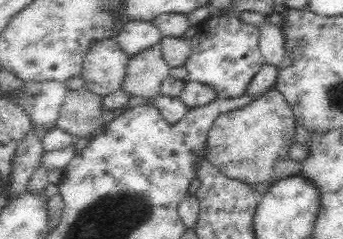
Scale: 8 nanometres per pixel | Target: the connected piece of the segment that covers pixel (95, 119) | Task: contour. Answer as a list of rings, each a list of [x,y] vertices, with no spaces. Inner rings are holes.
[[[85,87],[67,91],[55,125],[72,134],[79,145],[87,142],[105,123],[102,97]]]

